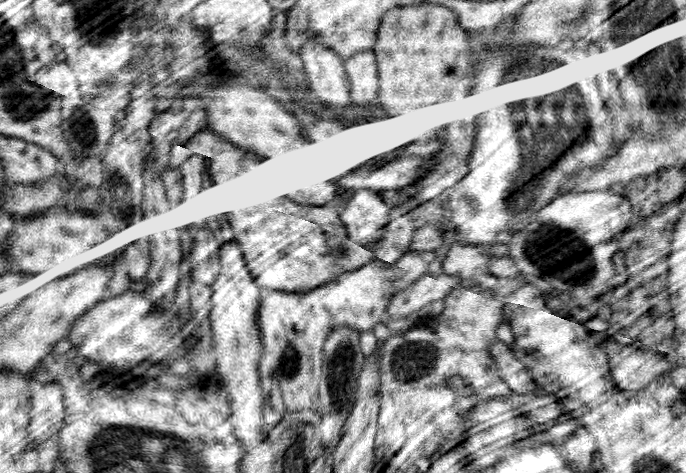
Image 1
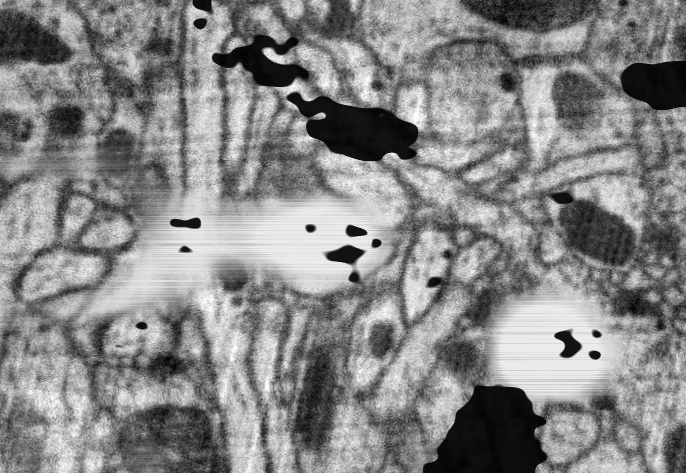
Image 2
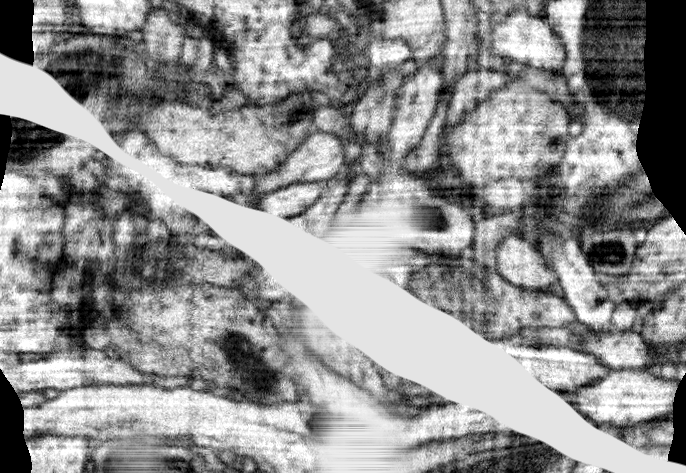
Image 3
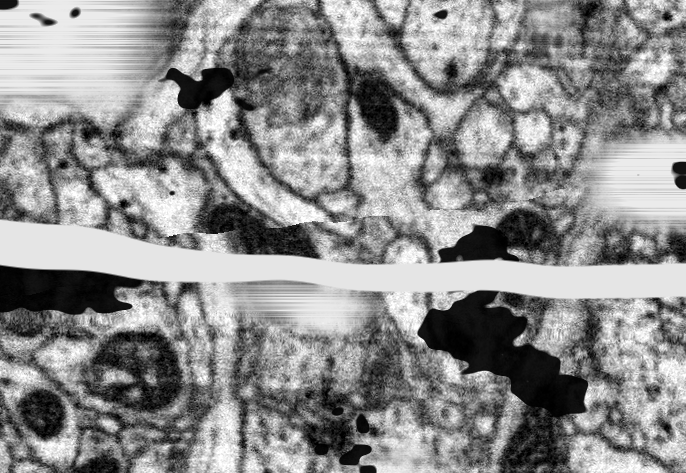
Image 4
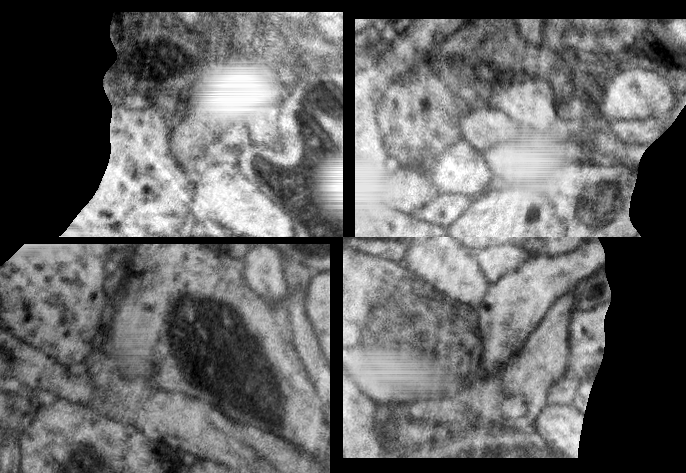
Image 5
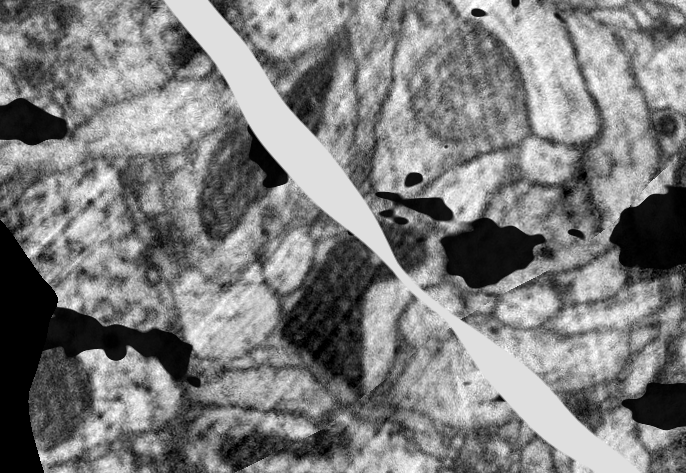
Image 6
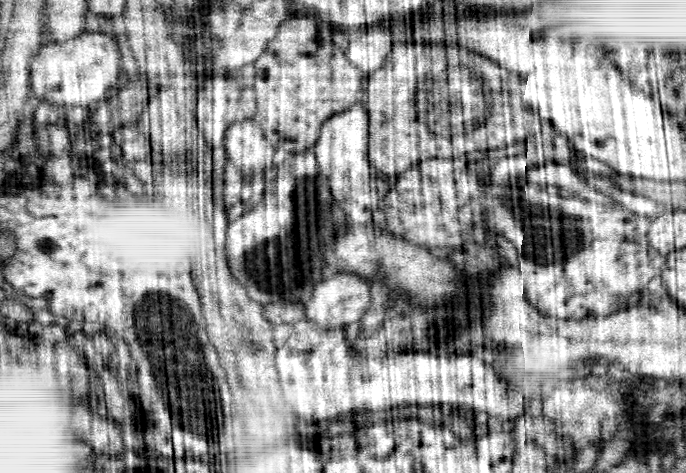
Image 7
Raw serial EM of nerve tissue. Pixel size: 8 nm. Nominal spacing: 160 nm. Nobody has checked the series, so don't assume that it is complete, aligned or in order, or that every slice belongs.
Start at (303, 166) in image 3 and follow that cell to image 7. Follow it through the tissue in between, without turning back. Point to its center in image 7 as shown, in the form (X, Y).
(242, 140)

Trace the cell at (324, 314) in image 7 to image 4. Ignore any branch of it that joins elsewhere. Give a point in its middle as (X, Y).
(218, 115)

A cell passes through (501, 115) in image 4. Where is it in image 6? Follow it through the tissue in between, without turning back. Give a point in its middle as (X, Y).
(530, 307)

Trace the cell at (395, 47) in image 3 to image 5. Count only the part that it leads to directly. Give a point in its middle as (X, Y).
(481, 128)

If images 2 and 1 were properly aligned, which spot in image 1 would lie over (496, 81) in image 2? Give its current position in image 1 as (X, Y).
(434, 49)

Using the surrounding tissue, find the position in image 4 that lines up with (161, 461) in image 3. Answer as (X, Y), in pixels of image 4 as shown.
(180, 369)

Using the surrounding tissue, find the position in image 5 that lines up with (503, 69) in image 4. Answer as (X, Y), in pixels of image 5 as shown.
(495, 169)

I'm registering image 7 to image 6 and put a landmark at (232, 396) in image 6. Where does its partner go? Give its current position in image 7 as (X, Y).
(245, 389)

